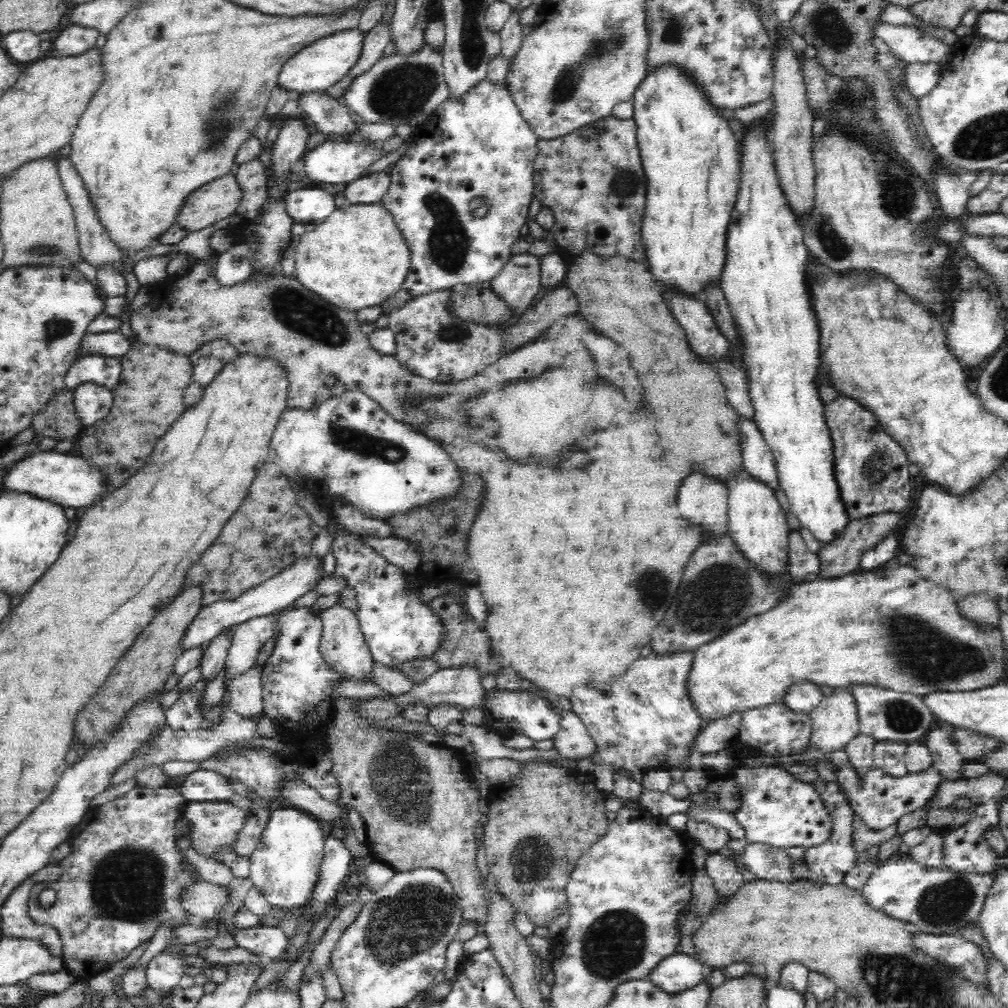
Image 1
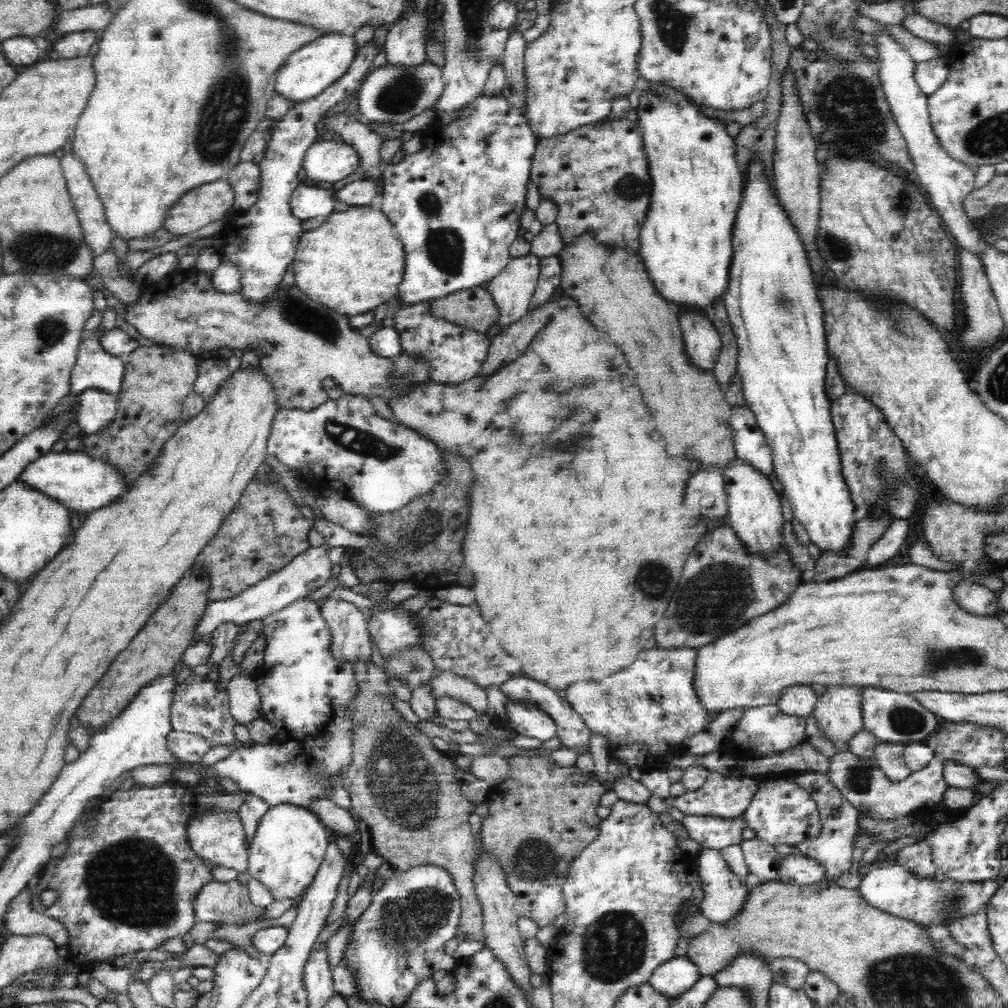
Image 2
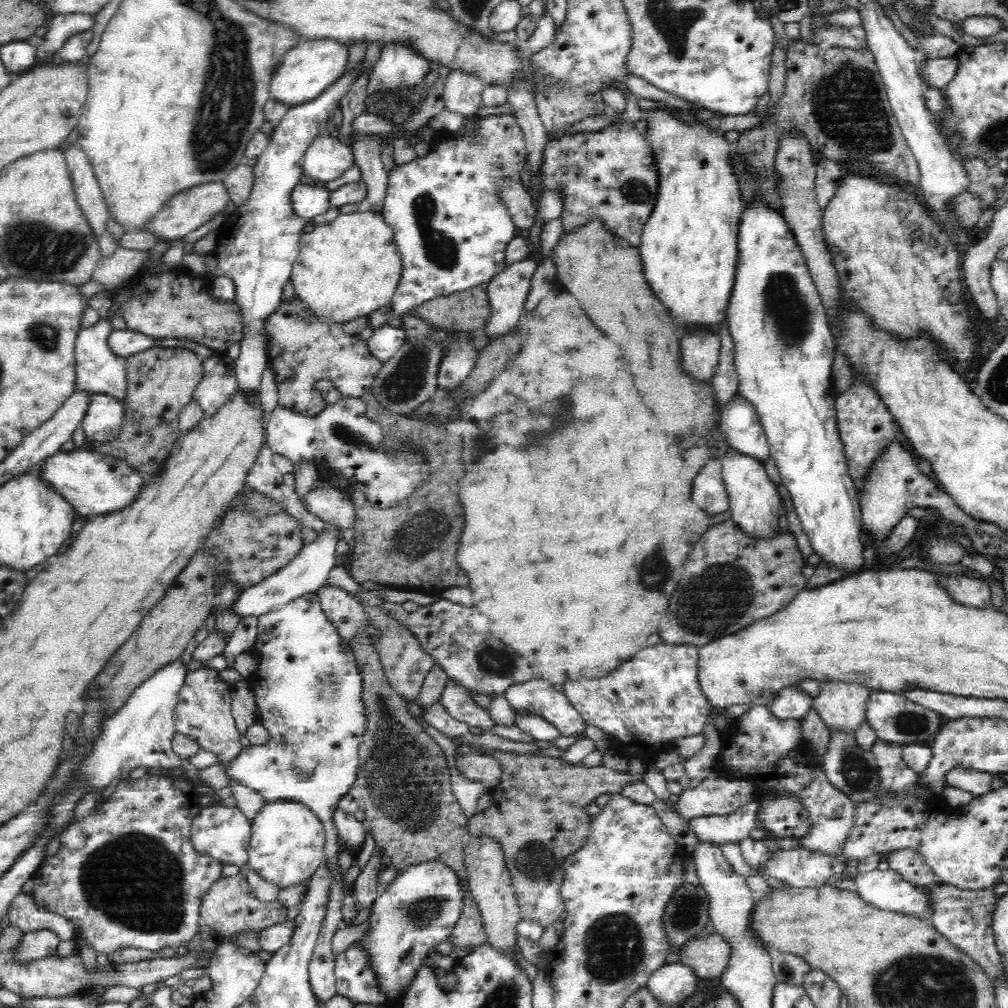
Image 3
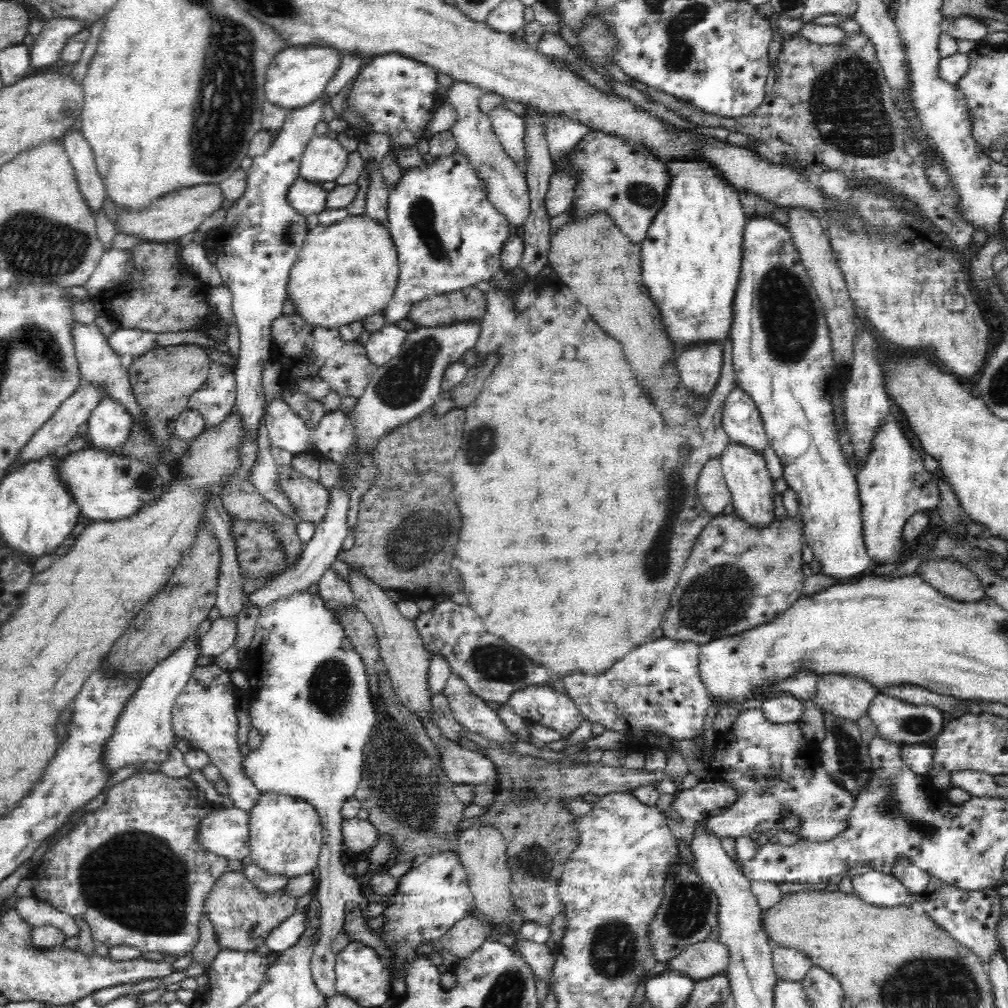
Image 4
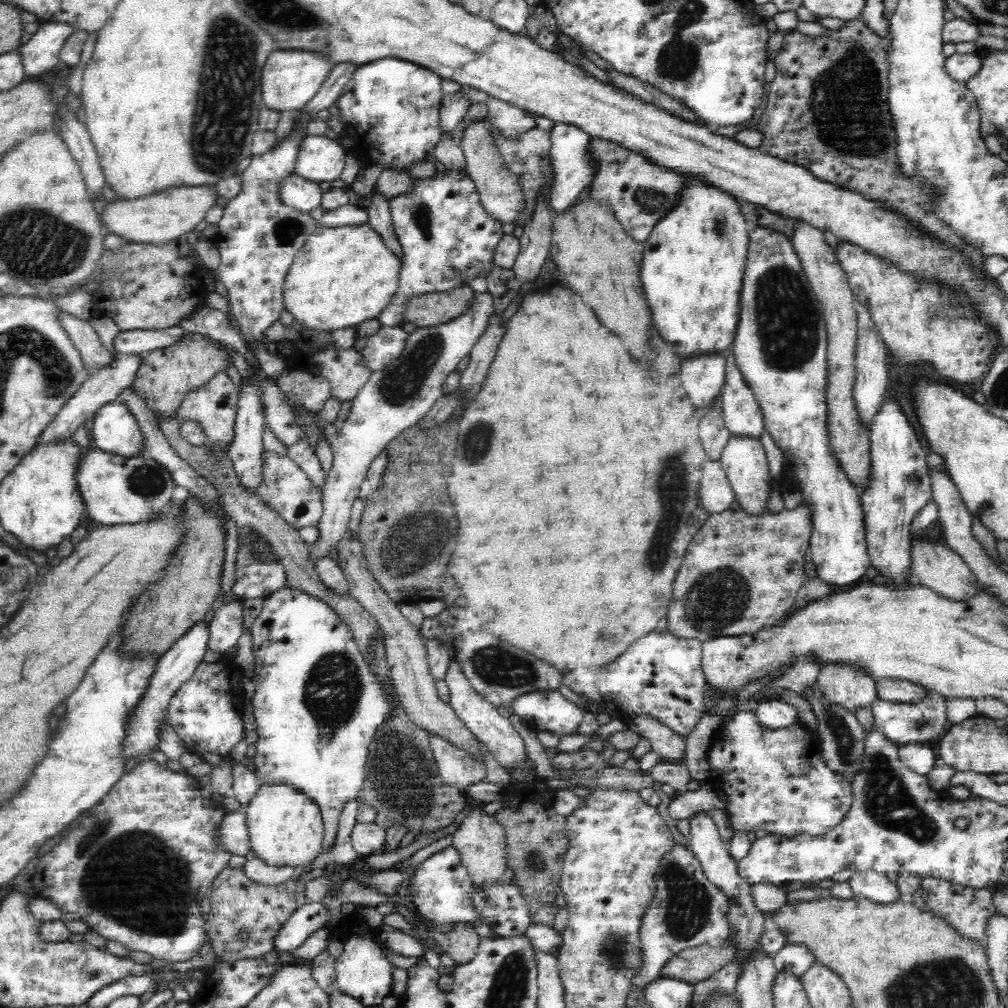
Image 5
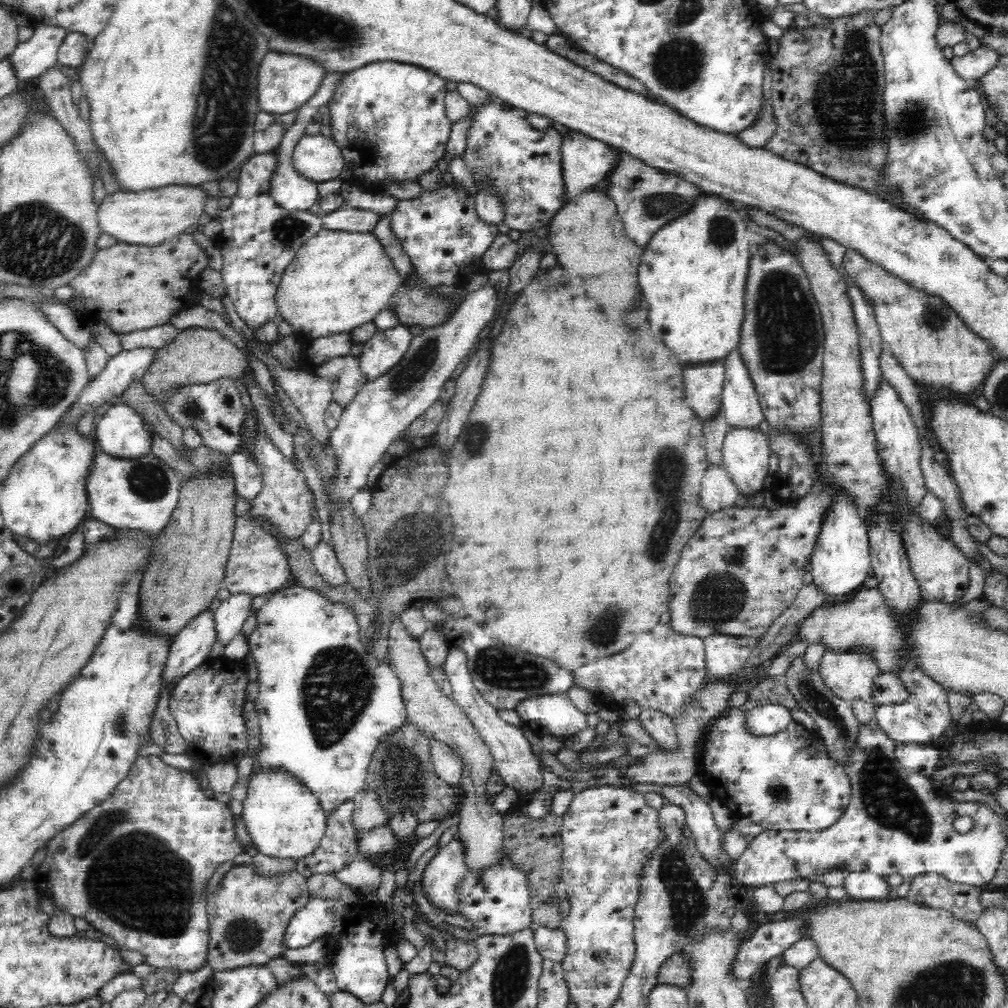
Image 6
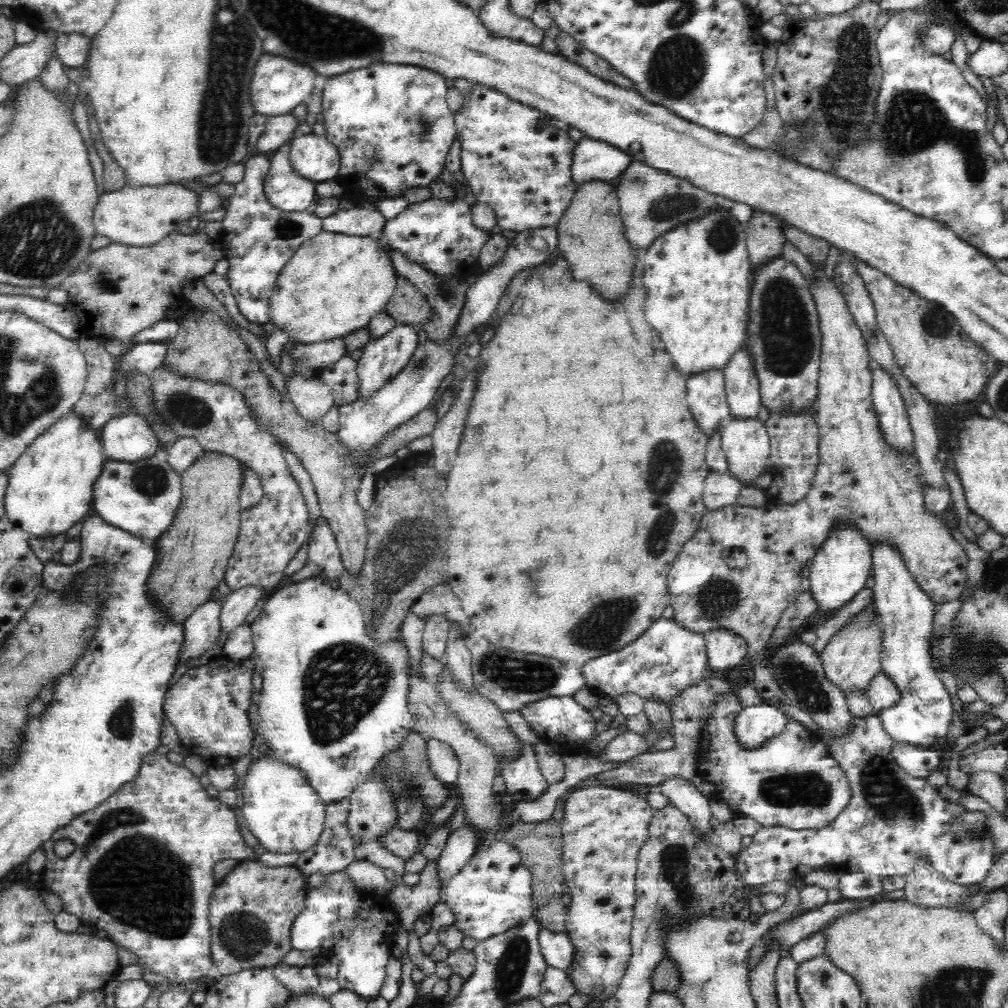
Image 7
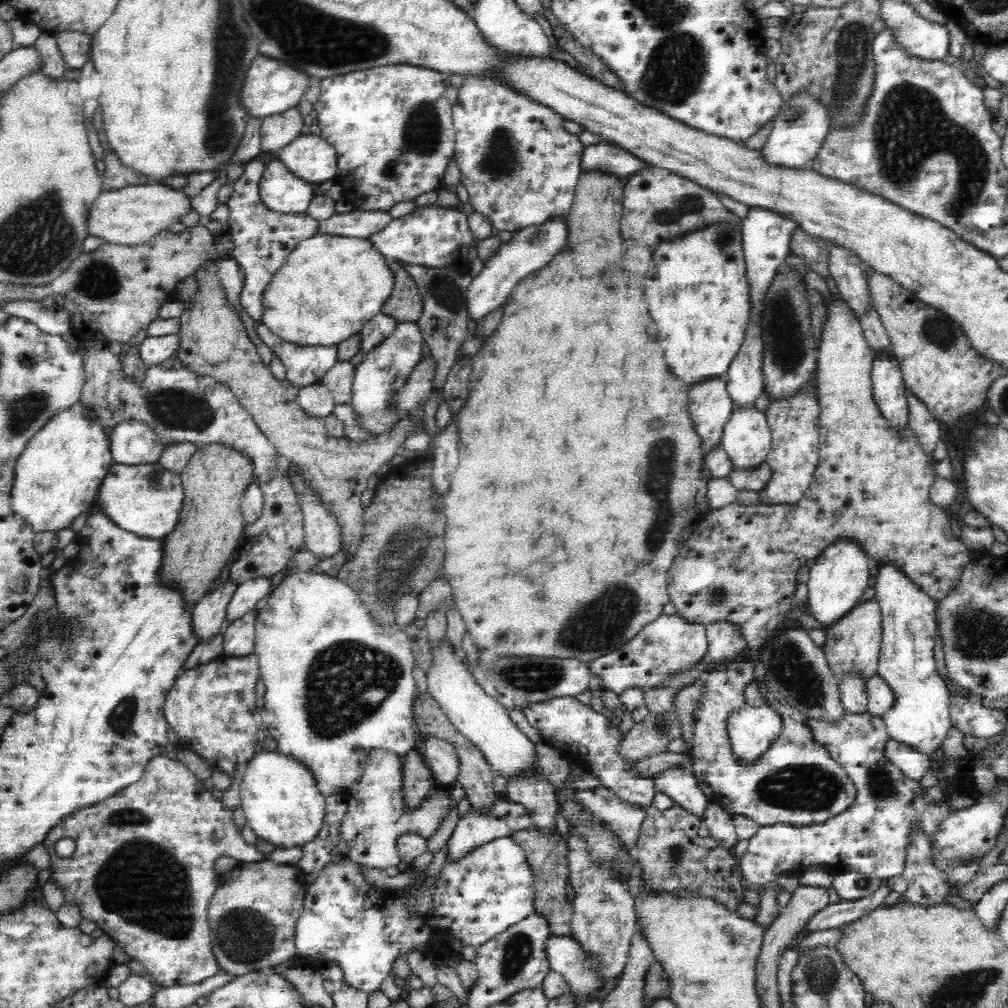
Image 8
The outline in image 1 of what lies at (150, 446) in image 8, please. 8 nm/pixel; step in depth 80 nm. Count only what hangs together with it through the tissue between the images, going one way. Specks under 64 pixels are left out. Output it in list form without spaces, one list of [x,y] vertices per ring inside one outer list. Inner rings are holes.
[[[82,382],[72,389],[72,395],[77,415],[84,427],[92,426],[110,412],[112,393],[109,388],[93,382]]]

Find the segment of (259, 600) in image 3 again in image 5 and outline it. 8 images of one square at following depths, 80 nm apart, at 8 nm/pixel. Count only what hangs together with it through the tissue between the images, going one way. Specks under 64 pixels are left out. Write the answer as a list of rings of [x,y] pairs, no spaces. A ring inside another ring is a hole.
[[[488,291],[476,295],[475,298],[476,302],[474,302],[472,308],[456,320],[437,324],[436,326],[418,327],[413,334],[409,334],[400,356],[395,358],[390,365],[374,371],[370,379],[366,381],[366,384],[352,399],[351,413],[348,414],[348,418],[339,428],[340,438],[334,442],[334,448],[332,449],[332,468],[327,481],[323,484],[323,513],[316,526],[319,536],[317,540],[309,545],[308,550],[308,557],[310,557],[312,567],[315,568],[320,559],[330,557],[332,547],[335,547],[343,539],[343,536],[348,533],[347,528],[350,522],[352,503],[356,499],[362,480],[364,480],[367,473],[371,472],[374,458],[382,452],[382,449],[386,449],[394,436],[402,432],[404,428],[414,426],[421,418],[426,416],[437,398],[442,396],[442,387],[447,377],[457,370],[458,363],[474,348],[476,342],[484,333],[489,315],[493,312],[493,298]]]

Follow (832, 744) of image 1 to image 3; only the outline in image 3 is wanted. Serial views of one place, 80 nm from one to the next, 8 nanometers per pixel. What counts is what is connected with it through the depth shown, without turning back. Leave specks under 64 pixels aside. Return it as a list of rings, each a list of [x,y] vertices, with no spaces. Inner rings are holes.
[[[850,681],[820,682],[820,692],[813,697],[813,709],[829,732],[852,732],[865,721],[868,689]]]

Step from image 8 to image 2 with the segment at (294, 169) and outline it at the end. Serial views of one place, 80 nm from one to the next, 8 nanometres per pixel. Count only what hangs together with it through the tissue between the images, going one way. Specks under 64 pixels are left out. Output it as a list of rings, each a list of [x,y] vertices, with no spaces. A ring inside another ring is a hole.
[[[331,139],[312,143],[304,155],[302,170],[314,181],[334,184],[360,168],[361,160],[356,150],[340,139]]]

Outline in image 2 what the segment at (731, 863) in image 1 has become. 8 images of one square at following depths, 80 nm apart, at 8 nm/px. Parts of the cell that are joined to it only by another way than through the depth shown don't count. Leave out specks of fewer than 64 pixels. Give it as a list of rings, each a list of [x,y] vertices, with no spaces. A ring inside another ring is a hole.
[[[701,849],[698,852],[698,865],[694,871],[701,879],[701,886],[704,890],[704,897],[700,903],[699,911],[712,923],[725,924],[735,918],[740,912],[747,898],[748,887],[745,879],[728,867],[726,860],[721,853],[715,849]]]

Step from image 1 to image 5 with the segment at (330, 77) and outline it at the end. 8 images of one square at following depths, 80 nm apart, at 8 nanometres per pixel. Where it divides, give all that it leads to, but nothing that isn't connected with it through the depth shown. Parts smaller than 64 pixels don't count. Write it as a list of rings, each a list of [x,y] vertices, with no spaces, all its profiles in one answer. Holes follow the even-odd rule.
[[[278,50],[272,52],[262,68],[261,96],[264,106],[280,113],[296,113],[314,98],[335,64],[321,52]]]

